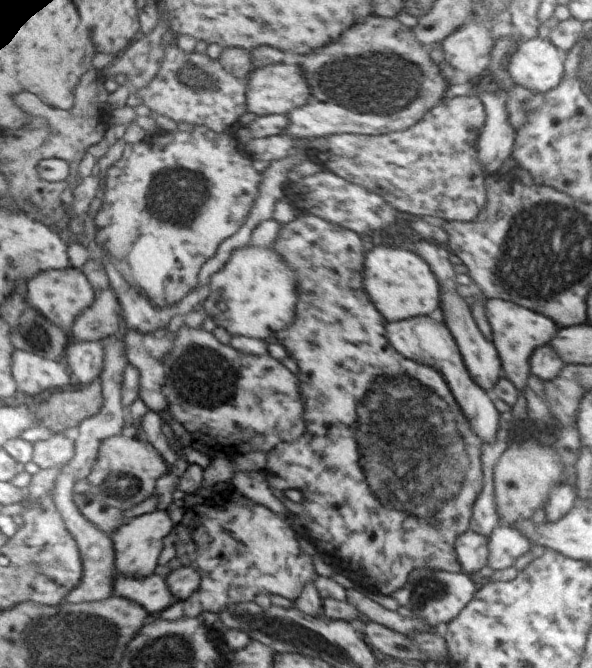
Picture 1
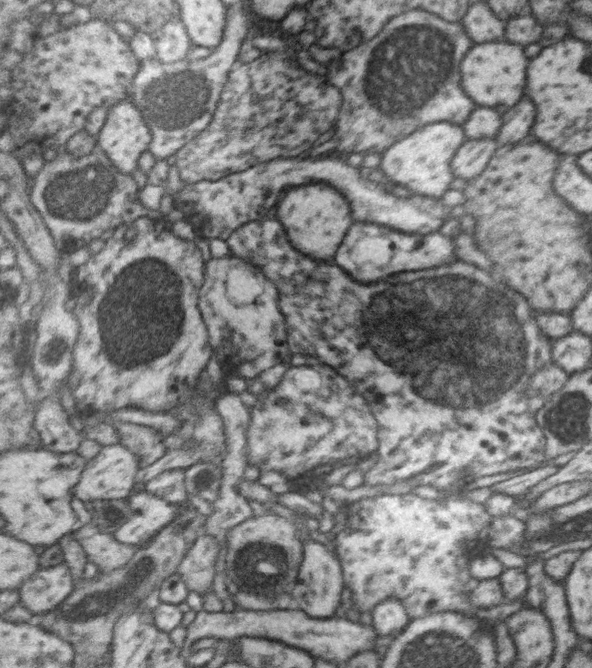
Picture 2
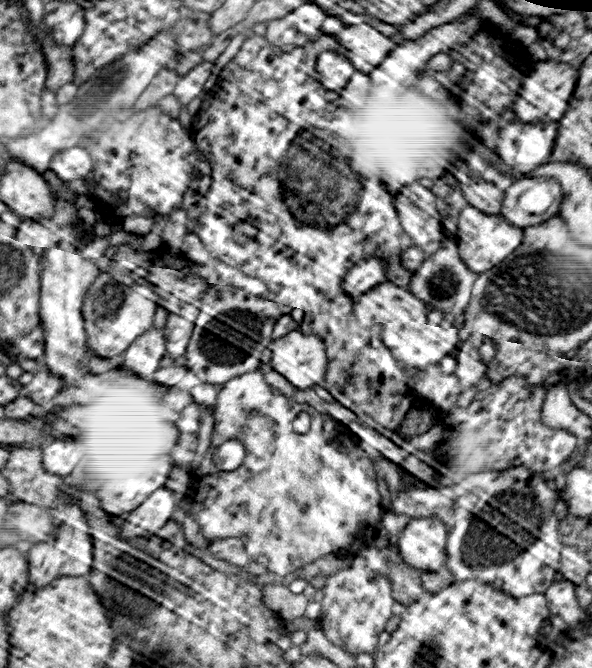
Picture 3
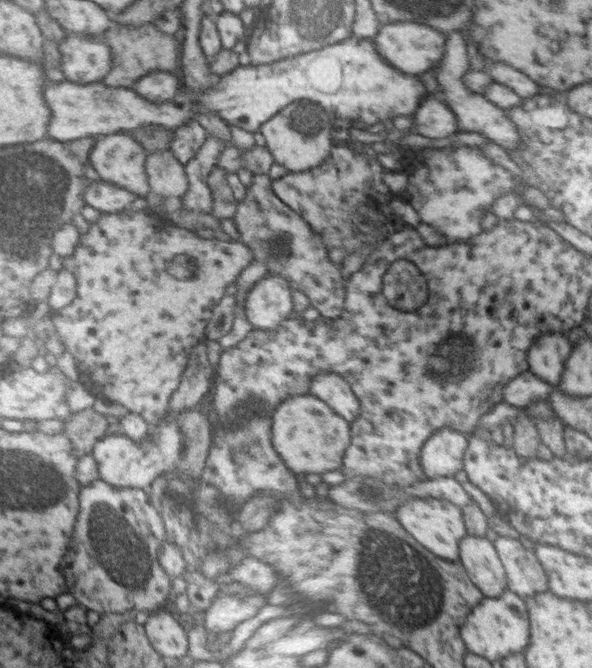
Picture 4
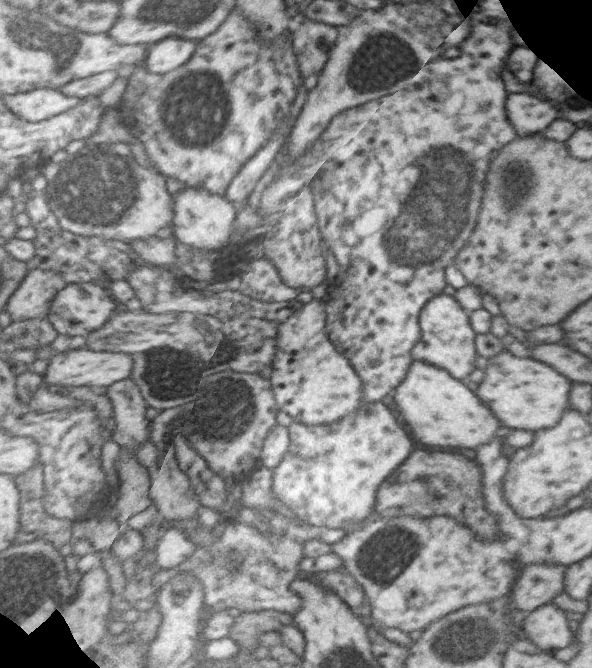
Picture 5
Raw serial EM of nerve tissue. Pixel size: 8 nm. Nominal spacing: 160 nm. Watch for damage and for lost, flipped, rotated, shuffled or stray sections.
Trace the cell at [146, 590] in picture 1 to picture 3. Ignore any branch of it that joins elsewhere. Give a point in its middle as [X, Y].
[114, 86]

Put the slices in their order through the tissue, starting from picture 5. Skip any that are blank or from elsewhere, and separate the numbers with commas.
5, 2, 1, 3, 4

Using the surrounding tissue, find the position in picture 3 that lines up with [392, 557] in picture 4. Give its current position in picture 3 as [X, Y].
[514, 290]

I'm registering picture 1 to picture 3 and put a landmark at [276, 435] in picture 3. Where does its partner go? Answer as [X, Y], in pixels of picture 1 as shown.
[176, 247]

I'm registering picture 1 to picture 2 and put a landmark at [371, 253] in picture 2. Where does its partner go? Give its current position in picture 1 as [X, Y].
[430, 342]

